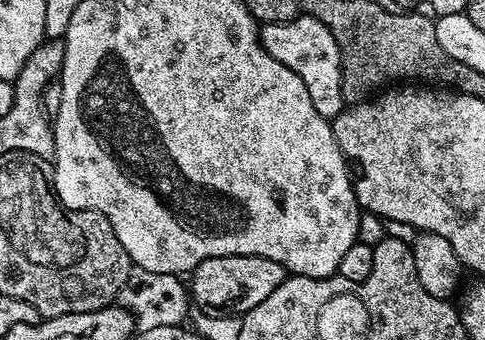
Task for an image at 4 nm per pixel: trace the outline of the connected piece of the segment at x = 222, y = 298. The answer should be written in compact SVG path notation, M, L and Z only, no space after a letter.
M221 256L220 258L208 258L201 260L193 272L188 276L188 292L193 303L199 304L199 309L210 314L245 314L252 310L252 306L260 306L276 286L280 286L288 277L287 270L280 266L280 262L272 262L272 258L260 258L259 256Z

